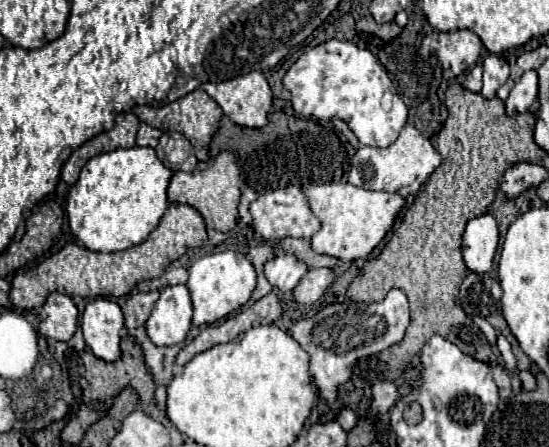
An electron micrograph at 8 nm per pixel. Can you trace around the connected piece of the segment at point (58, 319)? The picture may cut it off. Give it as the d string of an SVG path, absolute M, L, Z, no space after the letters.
M53 292L49 294L43 306L43 320L39 322L39 332L45 338L67 342L77 330L77 306L67 294Z

